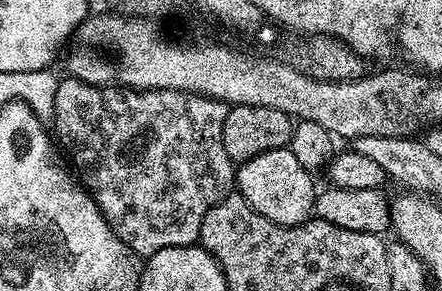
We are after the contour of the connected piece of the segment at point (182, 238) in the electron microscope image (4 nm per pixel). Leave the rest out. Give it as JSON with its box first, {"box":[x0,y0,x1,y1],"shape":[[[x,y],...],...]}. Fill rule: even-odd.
{"box":[52,77,236,257],"shape":[[[69,77],[63,78],[59,82],[54,94],[54,113],[52,124],[58,130],[57,142],[62,142],[61,150],[66,150],[65,158],[74,162],[73,170],[83,187],[90,192],[90,197],[101,211],[103,217],[108,221],[108,225],[140,257],[149,257],[156,254],[160,249],[169,247],[192,246],[200,240],[200,225],[208,213],[227,195],[231,194],[236,183],[236,164],[228,157],[224,149],[224,117],[226,116],[227,104],[219,99],[207,99],[204,95],[193,95],[191,91],[131,91],[120,87],[93,87],[90,83],[82,83],[79,79]]]}

